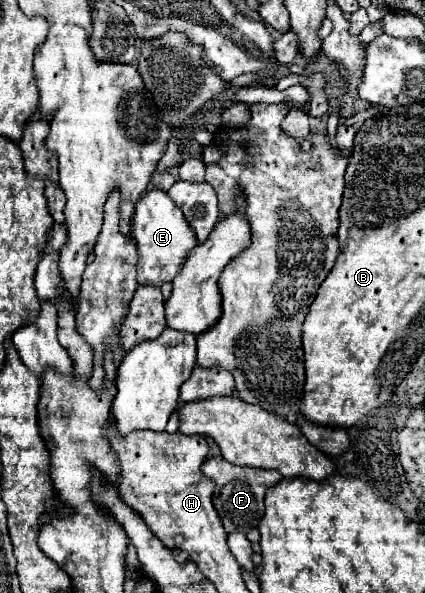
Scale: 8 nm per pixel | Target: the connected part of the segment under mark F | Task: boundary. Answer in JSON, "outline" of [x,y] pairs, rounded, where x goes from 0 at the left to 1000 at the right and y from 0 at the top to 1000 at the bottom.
{"outline":[[[504,769],[489,772],[475,782],[475,796],[504,809],[508,823],[504,823],[504,857],[513,863],[513,870],[522,874],[522,884],[532,890],[532,897],[584,897],[588,890],[602,890],[612,874],[621,870],[621,833],[635,820],[654,816],[654,809],[664,809],[659,796],[645,793],[602,793],[602,789],[565,789],[551,786],[541,779],[532,779],[522,769]]]}

